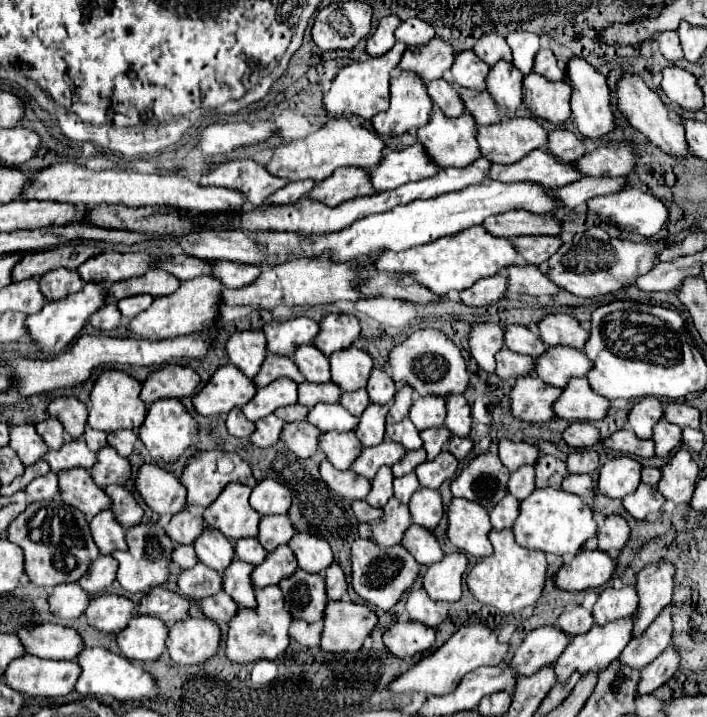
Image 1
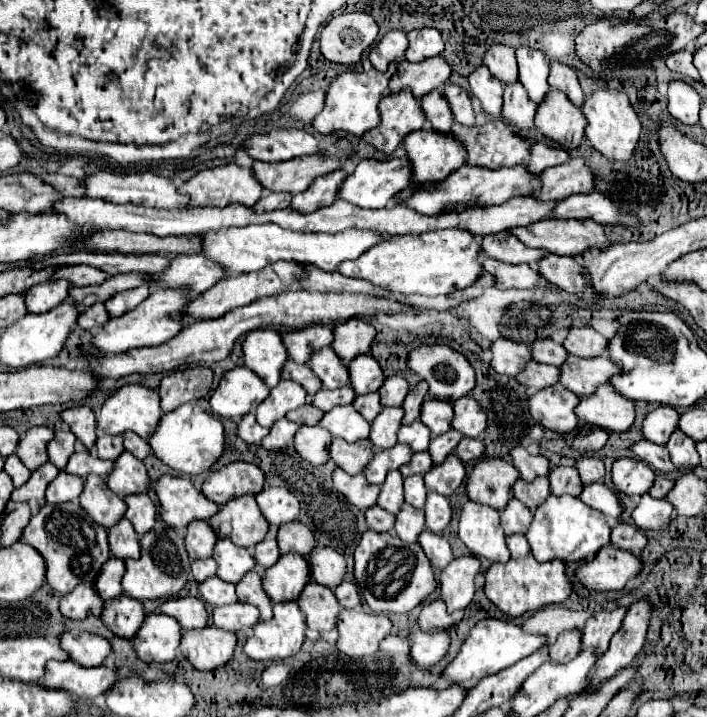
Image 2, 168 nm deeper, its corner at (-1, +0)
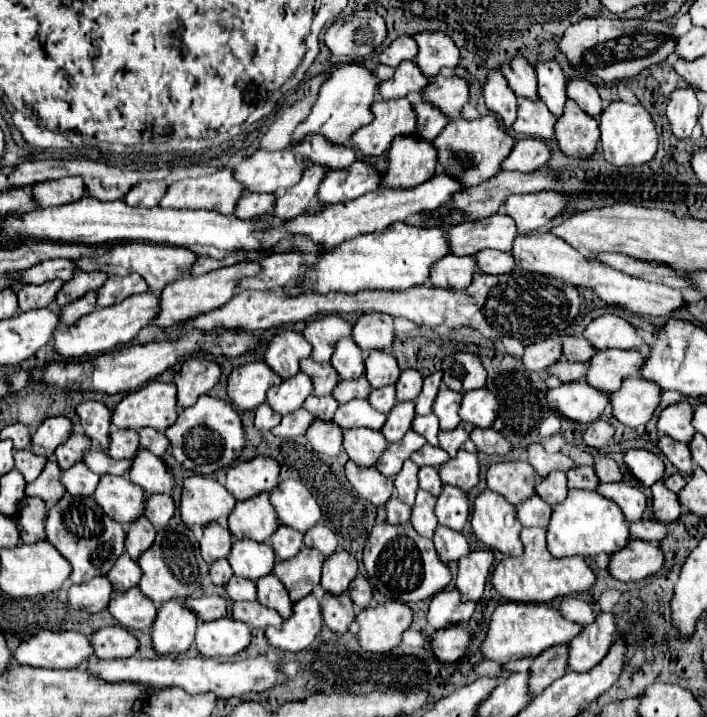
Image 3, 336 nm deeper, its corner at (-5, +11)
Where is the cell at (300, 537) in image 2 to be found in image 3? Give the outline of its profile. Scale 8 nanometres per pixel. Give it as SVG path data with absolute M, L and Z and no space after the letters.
M321 522L305 534L305 544L309 548L317 548L325 556L331 556L337 550L341 550L341 544L339 544L335 532L331 528L327 528L325 524L321 524Z

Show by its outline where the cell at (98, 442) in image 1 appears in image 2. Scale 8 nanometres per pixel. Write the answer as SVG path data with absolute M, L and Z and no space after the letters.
M99 435L95 441L97 447L97 455L101 459L109 459L115 461L125 449L123 449L123 437L111 437L111 435Z

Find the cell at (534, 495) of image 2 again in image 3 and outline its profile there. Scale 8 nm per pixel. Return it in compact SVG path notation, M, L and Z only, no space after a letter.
M551 472L543 482L535 488L537 494L551 506L561 504L567 498L567 474L565 472Z

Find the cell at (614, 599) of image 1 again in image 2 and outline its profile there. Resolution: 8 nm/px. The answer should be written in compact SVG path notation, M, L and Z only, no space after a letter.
M615 605L611 611L601 609L595 617L589 617L583 627L583 649L595 647L597 653L605 653L609 647L611 637L619 631L621 621L625 617L627 609L621 605Z

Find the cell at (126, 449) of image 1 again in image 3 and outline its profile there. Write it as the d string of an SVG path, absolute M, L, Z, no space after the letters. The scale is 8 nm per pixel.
M141 428L139 436L141 436L141 448L147 448L157 456L163 456L169 448L167 436L155 428Z

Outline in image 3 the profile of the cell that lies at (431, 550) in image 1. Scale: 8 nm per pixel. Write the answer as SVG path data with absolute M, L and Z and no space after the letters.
M445 526L437 528L433 542L435 542L435 550L443 562L459 562L463 556L467 556L471 552L471 548L461 532L445 528Z

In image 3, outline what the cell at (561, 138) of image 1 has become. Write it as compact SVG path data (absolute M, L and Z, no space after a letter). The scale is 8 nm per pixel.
M535 138L517 140L515 148L507 156L507 160L503 160L503 170L535 172L547 164L549 156L551 156L551 152L543 140L535 140Z

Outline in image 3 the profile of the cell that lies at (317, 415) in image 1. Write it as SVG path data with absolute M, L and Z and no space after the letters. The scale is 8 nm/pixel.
M351 400L343 406L337 408L333 422L341 428L371 428L371 430L381 430L385 424L387 416L377 412L367 400Z

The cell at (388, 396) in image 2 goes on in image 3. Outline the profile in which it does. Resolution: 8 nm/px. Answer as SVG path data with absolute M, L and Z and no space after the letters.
M403 370L397 384L397 400L399 402L407 402L407 400L415 400L415 396L419 396L419 388L423 388L423 376L419 370Z

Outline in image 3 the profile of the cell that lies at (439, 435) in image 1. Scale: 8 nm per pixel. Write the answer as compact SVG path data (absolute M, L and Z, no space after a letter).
M463 422L459 428L455 428L455 430L451 430L451 432L439 432L439 446L441 446L445 452L449 452L449 456L453 458L453 456L457 454L457 450L459 450L459 448L465 444L465 440L469 438L471 430L473 430L473 426Z

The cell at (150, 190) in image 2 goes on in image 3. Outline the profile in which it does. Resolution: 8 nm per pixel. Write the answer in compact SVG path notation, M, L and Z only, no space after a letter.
M139 182L125 194L125 202L129 206L153 208L161 200L163 192L165 192L165 182Z

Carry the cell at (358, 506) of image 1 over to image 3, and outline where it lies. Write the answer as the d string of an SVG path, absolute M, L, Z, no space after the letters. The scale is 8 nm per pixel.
M391 498L391 500L385 504L385 510L387 510L387 522L389 522L389 524L405 524L405 522L409 522L409 518L411 518L411 506L403 504L403 502L397 500L397 498Z

